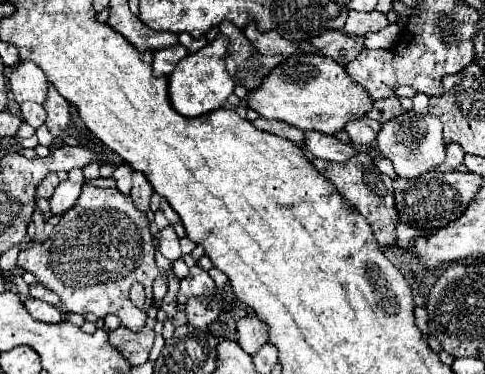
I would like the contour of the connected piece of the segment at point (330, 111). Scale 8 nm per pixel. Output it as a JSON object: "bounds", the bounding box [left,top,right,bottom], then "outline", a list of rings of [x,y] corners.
{"bounds":[248,55,372,135],"outline":[[[292,55],[274,67],[264,83],[248,93],[248,107],[258,111],[266,119],[284,121],[302,131],[320,131],[336,135],[344,131],[344,125],[352,119],[364,117],[372,109],[372,99],[358,83],[346,73],[346,69],[324,55]]]}

